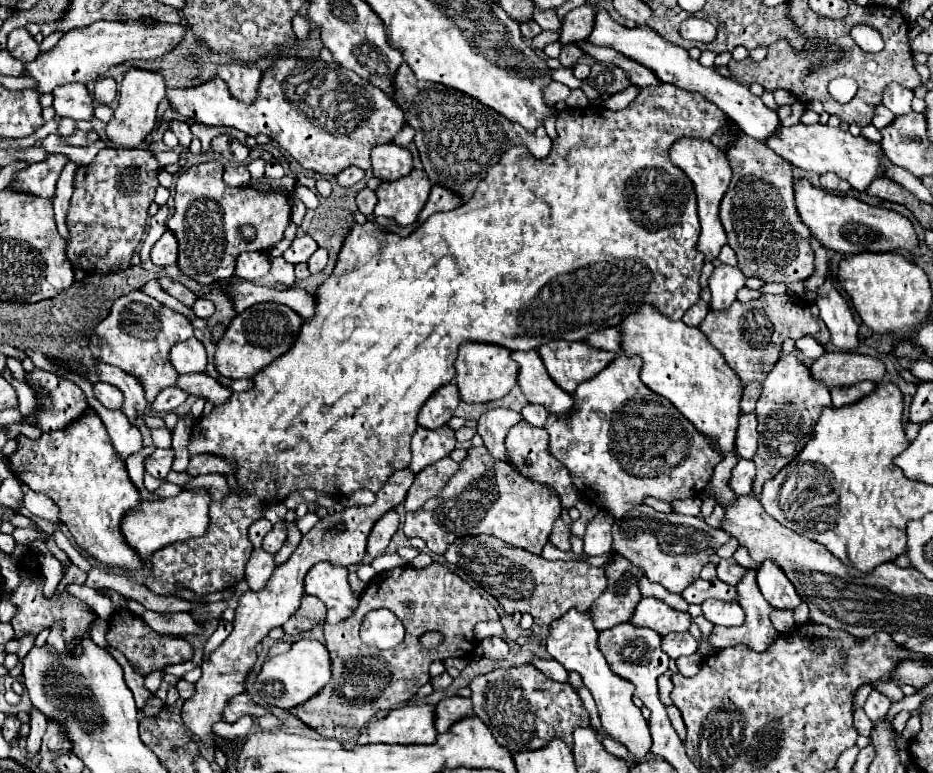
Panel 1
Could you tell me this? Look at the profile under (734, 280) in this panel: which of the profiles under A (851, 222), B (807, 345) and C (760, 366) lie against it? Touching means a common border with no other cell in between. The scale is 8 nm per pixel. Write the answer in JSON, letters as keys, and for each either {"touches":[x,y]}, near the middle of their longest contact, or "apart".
{"A":"apart","B":"apart","C":{"touches":[724,309]}}

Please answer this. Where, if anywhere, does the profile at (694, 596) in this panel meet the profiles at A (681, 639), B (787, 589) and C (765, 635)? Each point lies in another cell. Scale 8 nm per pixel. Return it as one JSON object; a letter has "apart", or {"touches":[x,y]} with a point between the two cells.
{"A":"apart","B":"apart","C":{"touches":[737,593]}}

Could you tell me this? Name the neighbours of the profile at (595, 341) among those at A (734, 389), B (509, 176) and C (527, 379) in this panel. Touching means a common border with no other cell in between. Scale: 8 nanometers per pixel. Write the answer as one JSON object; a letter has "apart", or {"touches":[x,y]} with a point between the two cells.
{"A":{"touches":[619,339]},"B":{"touches":[599,330]},"C":"apart"}

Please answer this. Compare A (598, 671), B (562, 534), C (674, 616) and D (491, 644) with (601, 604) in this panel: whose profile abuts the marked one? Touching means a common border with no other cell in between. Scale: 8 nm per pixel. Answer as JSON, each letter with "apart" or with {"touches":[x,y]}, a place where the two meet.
{"A":{"touches":[592,622]},"B":"apart","C":{"touches":[634,609]},"D":"apart"}

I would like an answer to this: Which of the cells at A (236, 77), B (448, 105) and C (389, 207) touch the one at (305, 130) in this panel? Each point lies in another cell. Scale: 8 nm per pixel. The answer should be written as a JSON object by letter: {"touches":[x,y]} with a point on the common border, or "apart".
{"A":{"touches":[234,95]},"B":{"touches":[401,110]},"C":"apart"}

